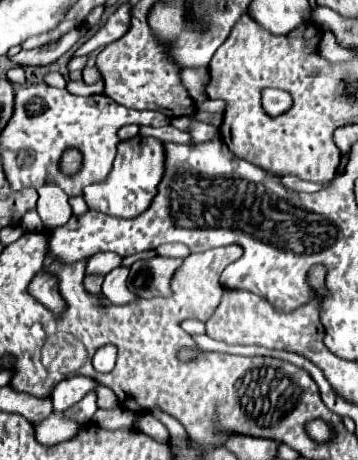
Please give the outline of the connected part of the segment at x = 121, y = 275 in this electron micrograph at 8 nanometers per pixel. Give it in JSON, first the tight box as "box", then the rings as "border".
{"box":[101,267,137,305],"border":[[[115,267],[111,273],[105,275],[101,291],[115,305],[125,305],[125,303],[131,303],[133,299],[137,299],[137,295],[131,295],[131,291],[125,285],[127,271],[129,271],[127,267]]]}

